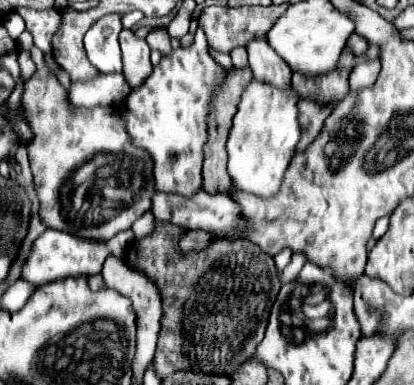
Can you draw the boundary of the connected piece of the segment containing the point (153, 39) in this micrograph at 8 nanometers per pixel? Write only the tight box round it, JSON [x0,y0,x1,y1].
[149,28,171,56]

